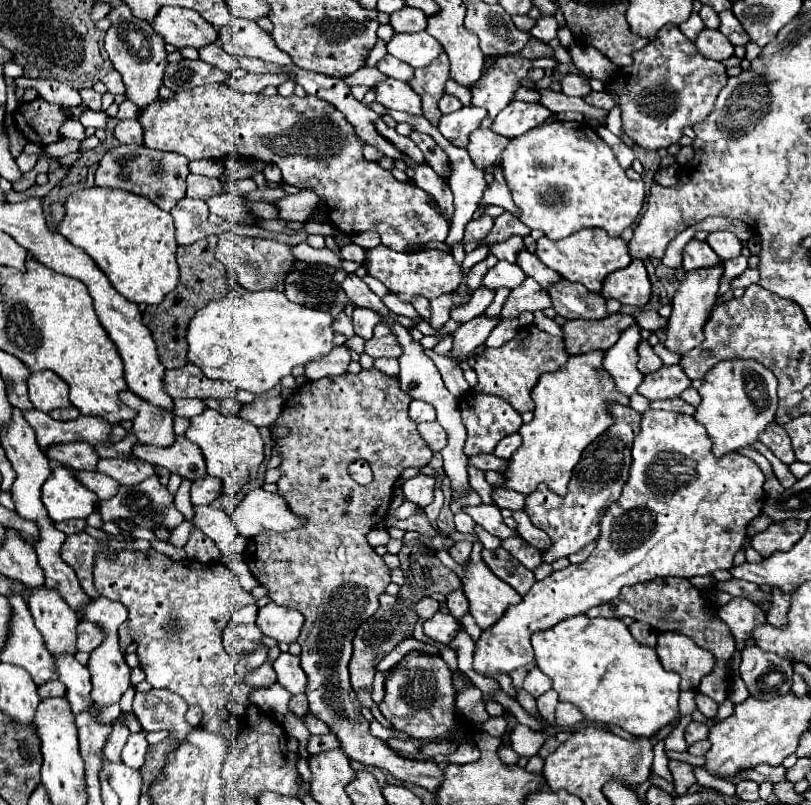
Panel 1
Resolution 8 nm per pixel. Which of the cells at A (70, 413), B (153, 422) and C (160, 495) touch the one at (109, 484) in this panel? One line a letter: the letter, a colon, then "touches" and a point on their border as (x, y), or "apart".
A: apart
B: apart
C: touches (111, 497)

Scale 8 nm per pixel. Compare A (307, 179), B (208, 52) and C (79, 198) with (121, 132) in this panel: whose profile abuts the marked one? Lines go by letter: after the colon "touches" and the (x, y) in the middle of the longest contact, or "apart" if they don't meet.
A: touches (142, 129)
B: apart
C: apart

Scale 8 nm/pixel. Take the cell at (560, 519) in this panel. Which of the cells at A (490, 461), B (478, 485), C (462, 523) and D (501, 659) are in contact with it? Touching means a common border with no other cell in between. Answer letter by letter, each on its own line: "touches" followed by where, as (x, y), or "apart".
A: apart
B: apart
C: apart
D: touches (626, 480)

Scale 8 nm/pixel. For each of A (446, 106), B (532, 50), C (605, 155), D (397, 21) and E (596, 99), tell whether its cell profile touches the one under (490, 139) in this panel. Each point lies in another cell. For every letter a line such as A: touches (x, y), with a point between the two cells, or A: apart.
A: apart
B: apart
C: touches (502, 151)
D: apart
E: apart

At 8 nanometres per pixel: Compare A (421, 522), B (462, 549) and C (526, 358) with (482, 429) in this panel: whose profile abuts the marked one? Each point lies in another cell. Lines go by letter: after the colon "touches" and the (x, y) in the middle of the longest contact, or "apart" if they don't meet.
A: apart
B: apart
C: touches (499, 397)

